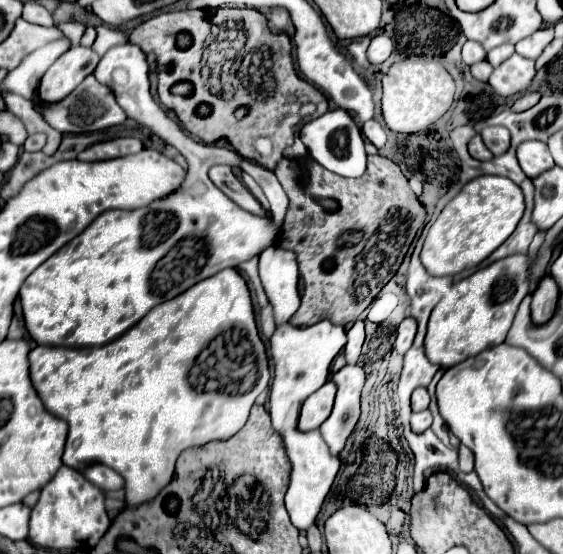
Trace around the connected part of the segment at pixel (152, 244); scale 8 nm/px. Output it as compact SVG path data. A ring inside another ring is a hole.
M136 44L112 46L102 56L94 76L114 92L118 106L130 120L146 126L186 158L188 172L176 192L148 206L102 212L78 236L78 242L76 238L70 240L26 278L20 292L26 328L36 342L50 346L82 348L112 342L160 302L182 294L224 268L234 268L260 256L272 246L278 232L272 218L242 210L210 182L206 176L210 166L222 164L222 160L240 160L240 154L198 144L166 116L150 96L146 54ZM190 236L200 236L202 240Z

